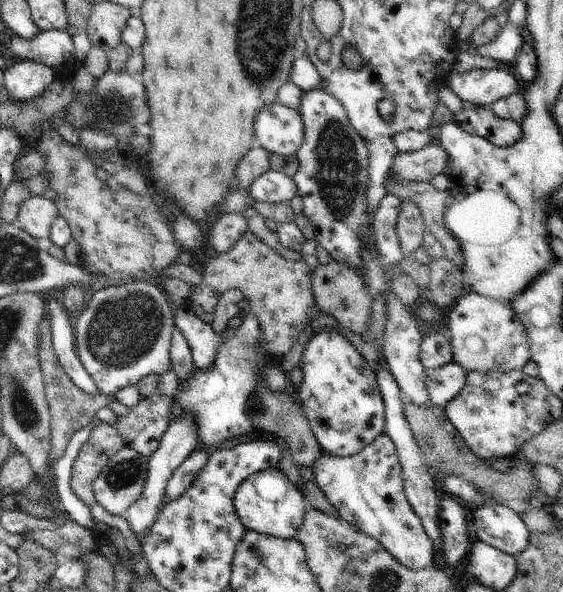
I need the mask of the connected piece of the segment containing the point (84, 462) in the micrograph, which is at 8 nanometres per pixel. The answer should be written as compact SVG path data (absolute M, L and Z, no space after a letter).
M95 422L90 437L72 464L70 484L82 504L88 508L98 504L93 489L95 480L106 463L126 446L127 442L120 436L116 427Z

